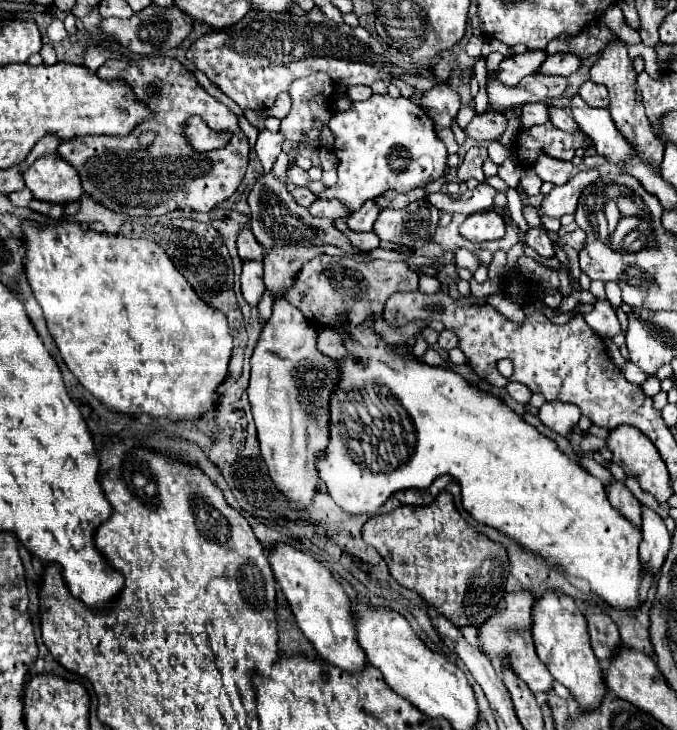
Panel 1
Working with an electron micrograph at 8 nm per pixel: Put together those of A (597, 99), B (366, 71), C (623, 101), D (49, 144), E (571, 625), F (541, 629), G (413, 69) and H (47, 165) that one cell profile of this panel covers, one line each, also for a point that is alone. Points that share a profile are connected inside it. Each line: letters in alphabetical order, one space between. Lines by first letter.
A
B G
C
D
E F
H

